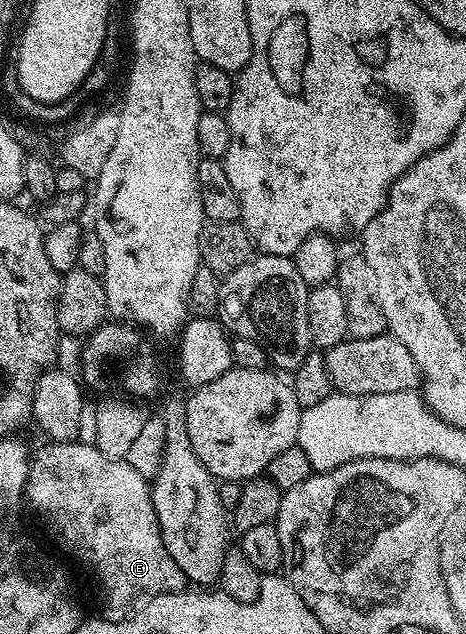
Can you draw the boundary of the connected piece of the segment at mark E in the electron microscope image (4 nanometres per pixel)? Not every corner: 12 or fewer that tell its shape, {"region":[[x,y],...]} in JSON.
{"region":[[78,439],[31,458],[26,504],[104,614],[189,580],[148,478]]}

